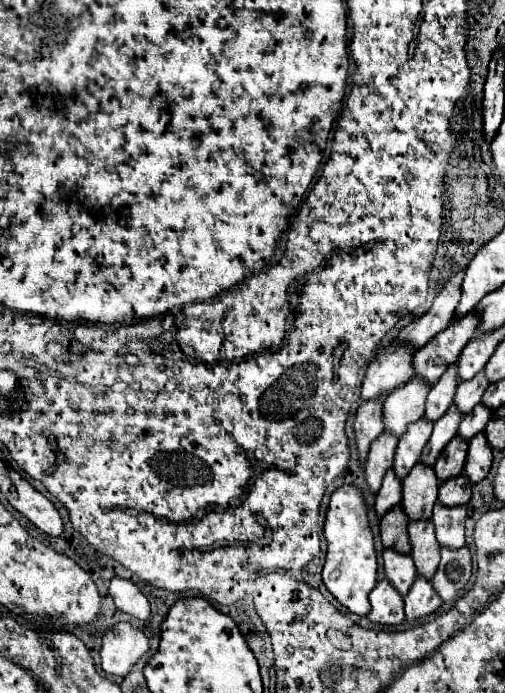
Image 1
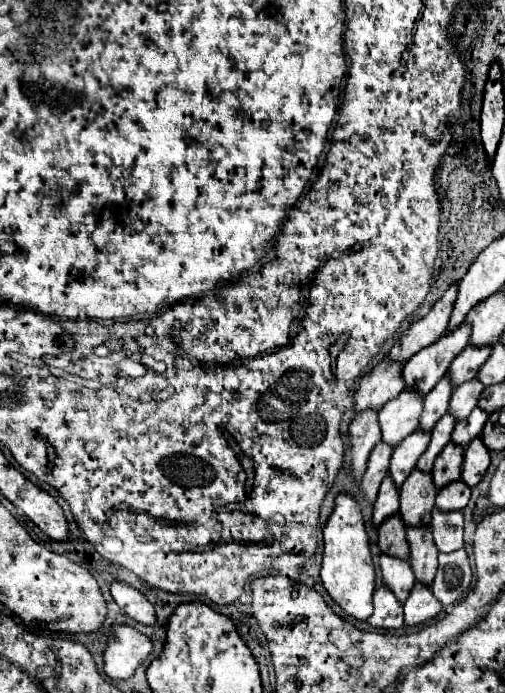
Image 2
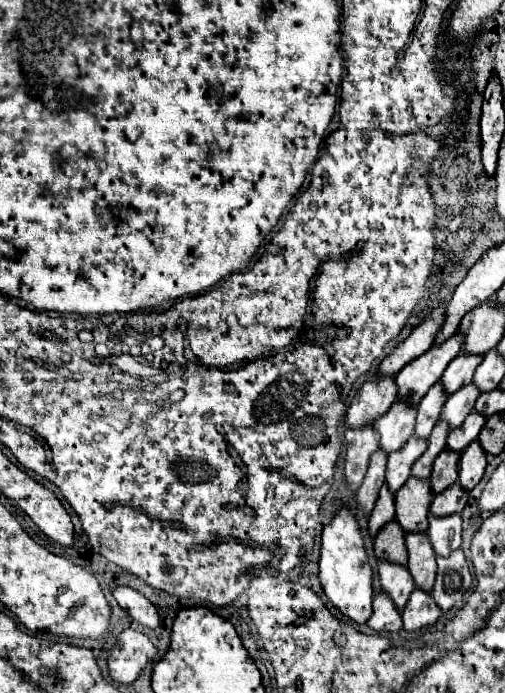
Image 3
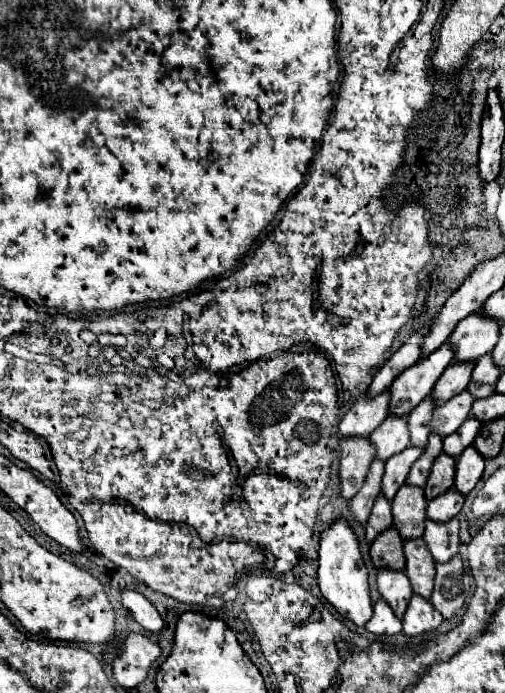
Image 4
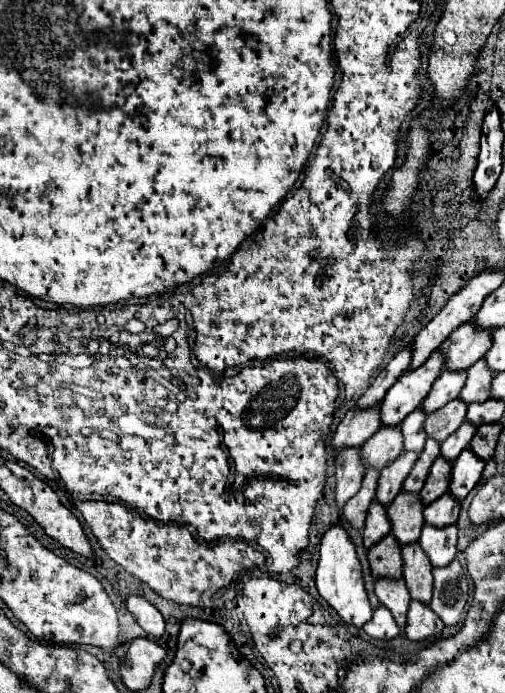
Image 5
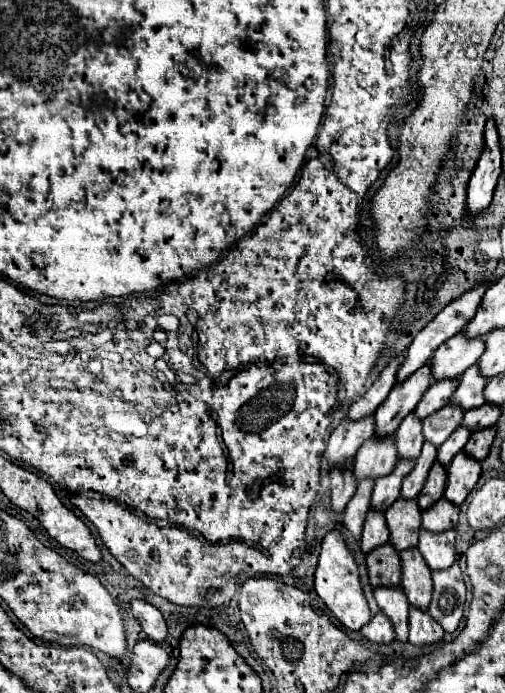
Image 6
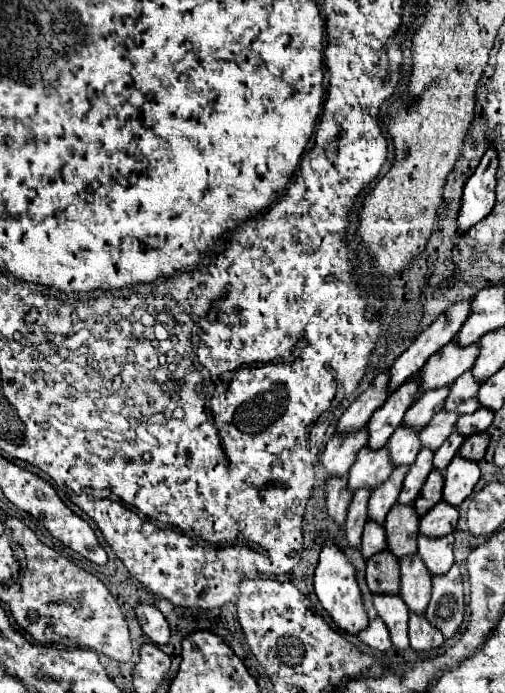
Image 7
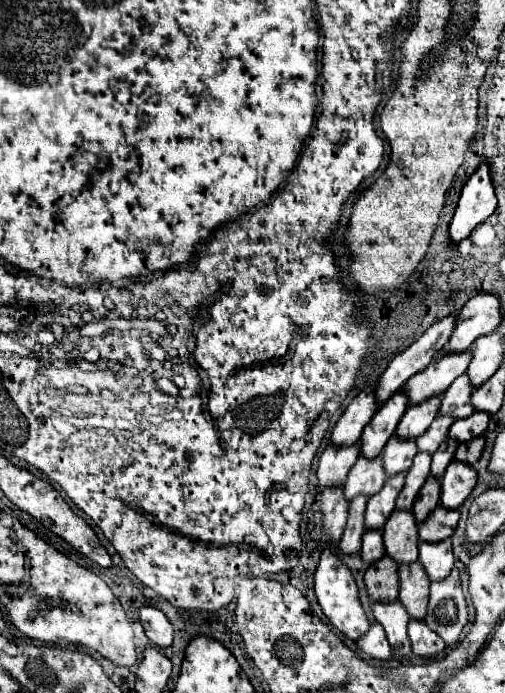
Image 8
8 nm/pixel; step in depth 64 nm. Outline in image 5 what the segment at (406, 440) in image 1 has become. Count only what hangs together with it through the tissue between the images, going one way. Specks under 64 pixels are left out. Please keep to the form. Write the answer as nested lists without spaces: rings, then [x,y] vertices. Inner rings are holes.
[[[404,452],[400,454],[388,468],[384,468],[384,472],[380,472],[378,478],[378,490],[376,490],[376,500],[382,506],[388,506],[402,490],[402,482],[404,478],[410,474],[414,462],[416,462],[416,454],[414,452]]]

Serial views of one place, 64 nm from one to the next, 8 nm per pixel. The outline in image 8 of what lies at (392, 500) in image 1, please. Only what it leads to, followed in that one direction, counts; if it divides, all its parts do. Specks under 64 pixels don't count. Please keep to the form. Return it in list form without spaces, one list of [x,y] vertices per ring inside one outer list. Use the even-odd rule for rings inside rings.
[[[366,532],[362,536],[362,550],[360,556],[364,564],[374,564],[384,556],[384,544],[382,544],[382,532]]]

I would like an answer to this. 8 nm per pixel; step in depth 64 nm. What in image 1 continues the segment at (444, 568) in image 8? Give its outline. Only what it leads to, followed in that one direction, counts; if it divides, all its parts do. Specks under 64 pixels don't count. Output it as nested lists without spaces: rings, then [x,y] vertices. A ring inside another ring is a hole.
[[[440,502],[434,504],[434,516],[432,522],[436,526],[436,540],[440,546],[446,546],[450,550],[464,546],[464,518],[466,518],[466,506],[448,508]]]

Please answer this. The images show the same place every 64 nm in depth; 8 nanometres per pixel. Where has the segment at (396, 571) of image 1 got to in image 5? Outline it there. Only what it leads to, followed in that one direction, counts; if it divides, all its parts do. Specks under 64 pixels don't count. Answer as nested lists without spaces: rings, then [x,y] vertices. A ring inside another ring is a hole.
[[[380,578],[376,582],[376,588],[374,588],[378,600],[382,606],[386,606],[396,624],[400,626],[402,634],[404,634],[404,628],[406,628],[406,614],[408,614],[408,606],[410,606],[410,596],[408,596],[408,590],[406,590],[406,584],[402,580],[388,580],[388,578]]]

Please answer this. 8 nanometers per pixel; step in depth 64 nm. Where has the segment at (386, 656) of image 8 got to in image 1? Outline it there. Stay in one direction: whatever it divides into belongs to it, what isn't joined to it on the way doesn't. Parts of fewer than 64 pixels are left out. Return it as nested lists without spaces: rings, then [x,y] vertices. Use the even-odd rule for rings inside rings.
[[[380,580],[376,588],[370,592],[372,610],[368,620],[382,626],[398,626],[404,620],[404,602],[402,596],[388,584],[388,580]]]

